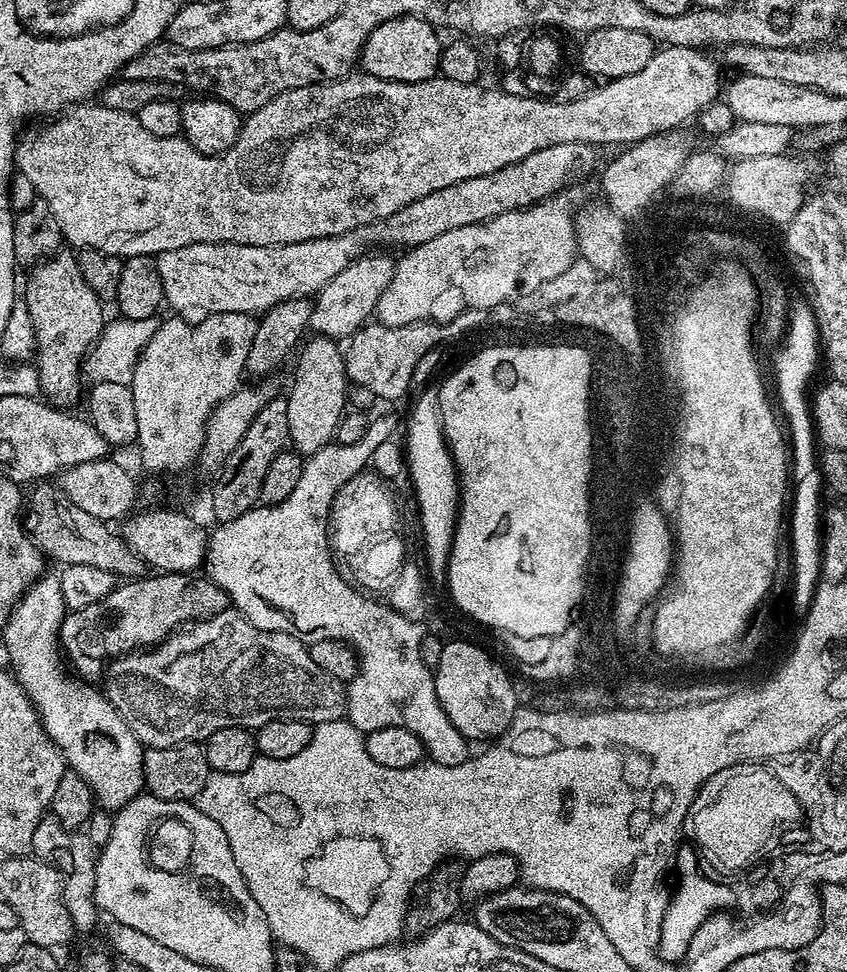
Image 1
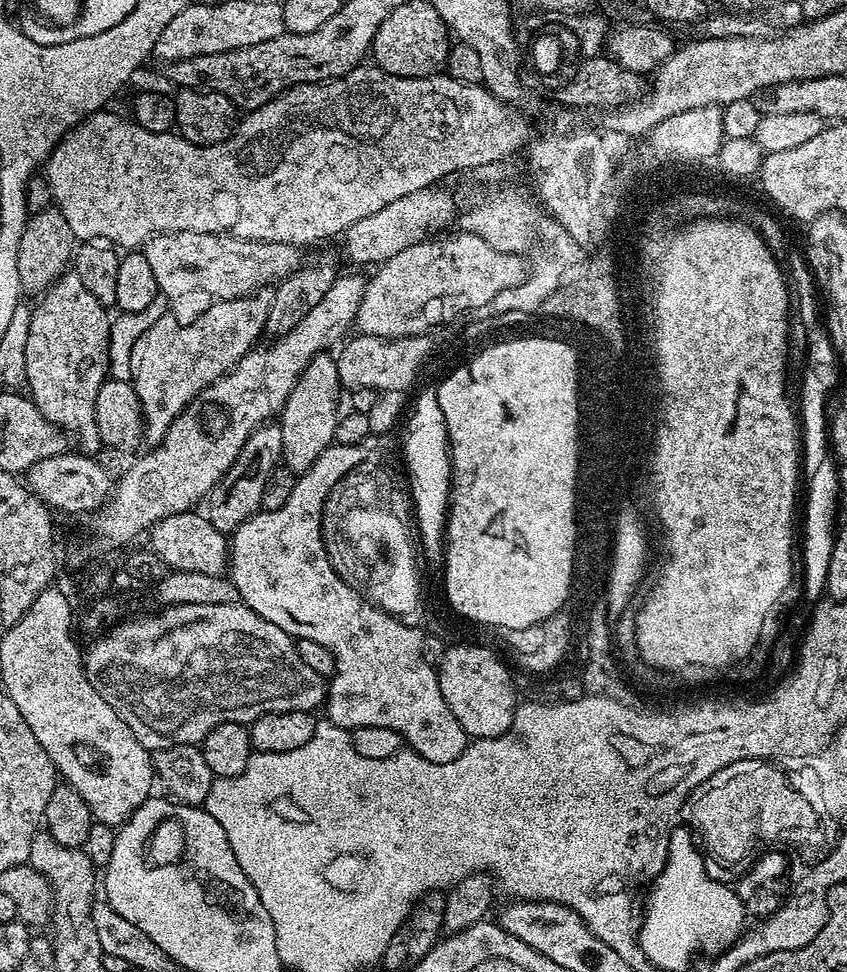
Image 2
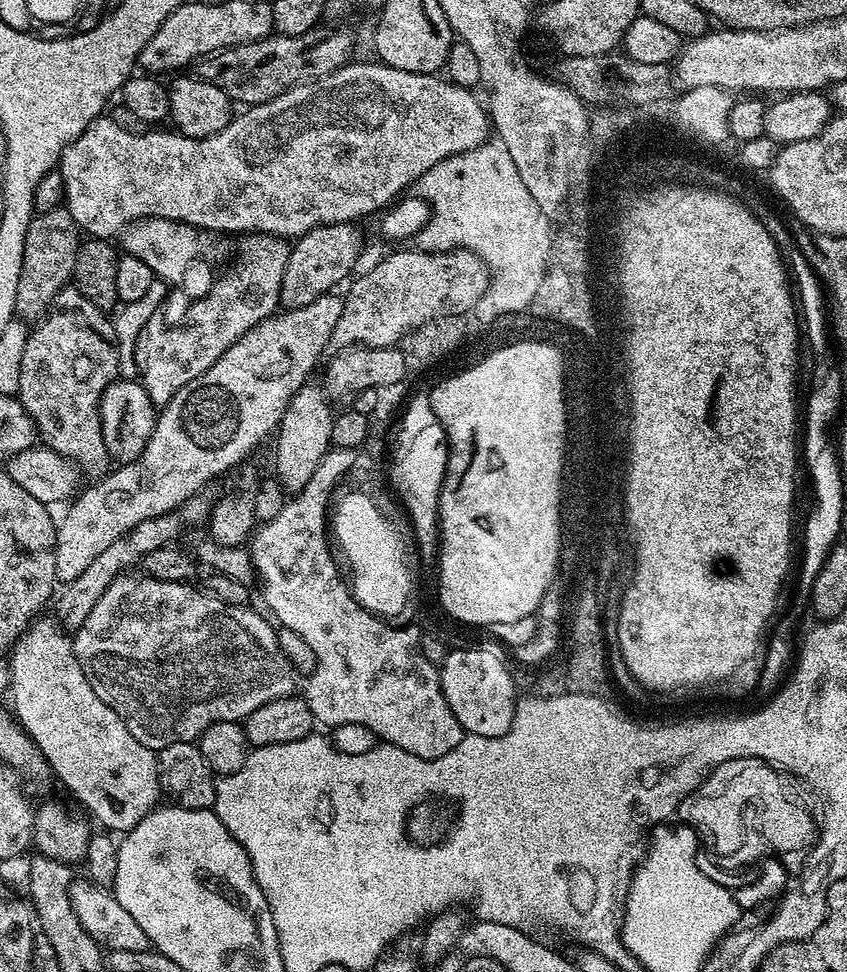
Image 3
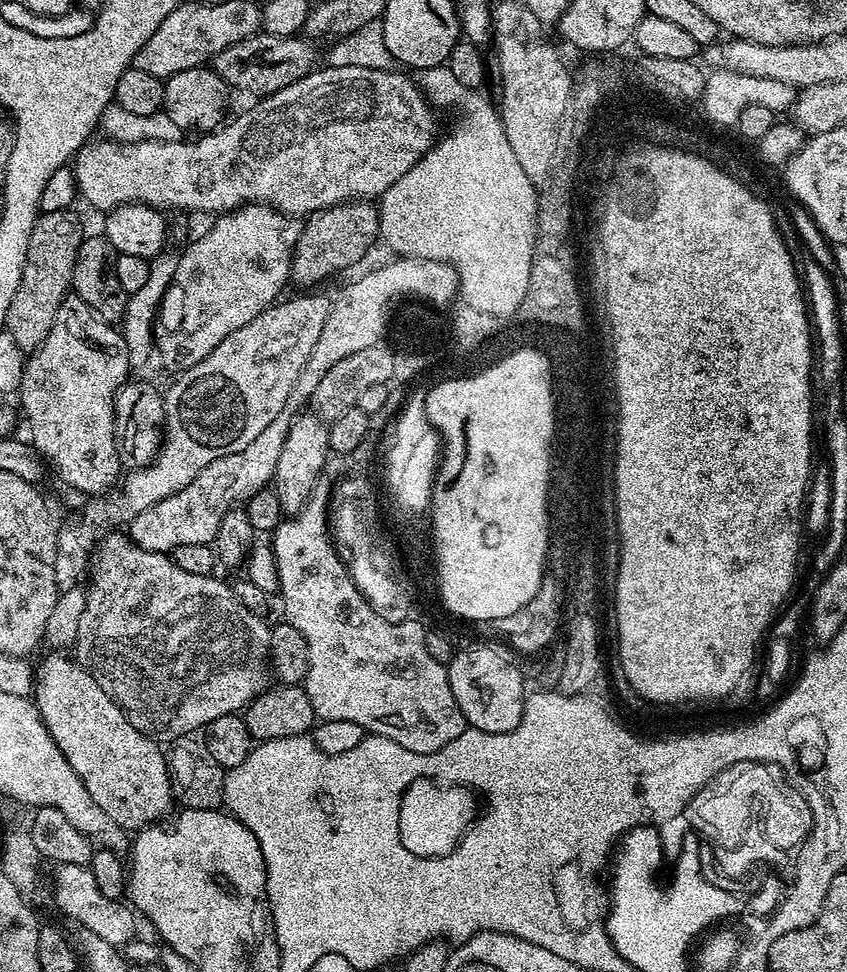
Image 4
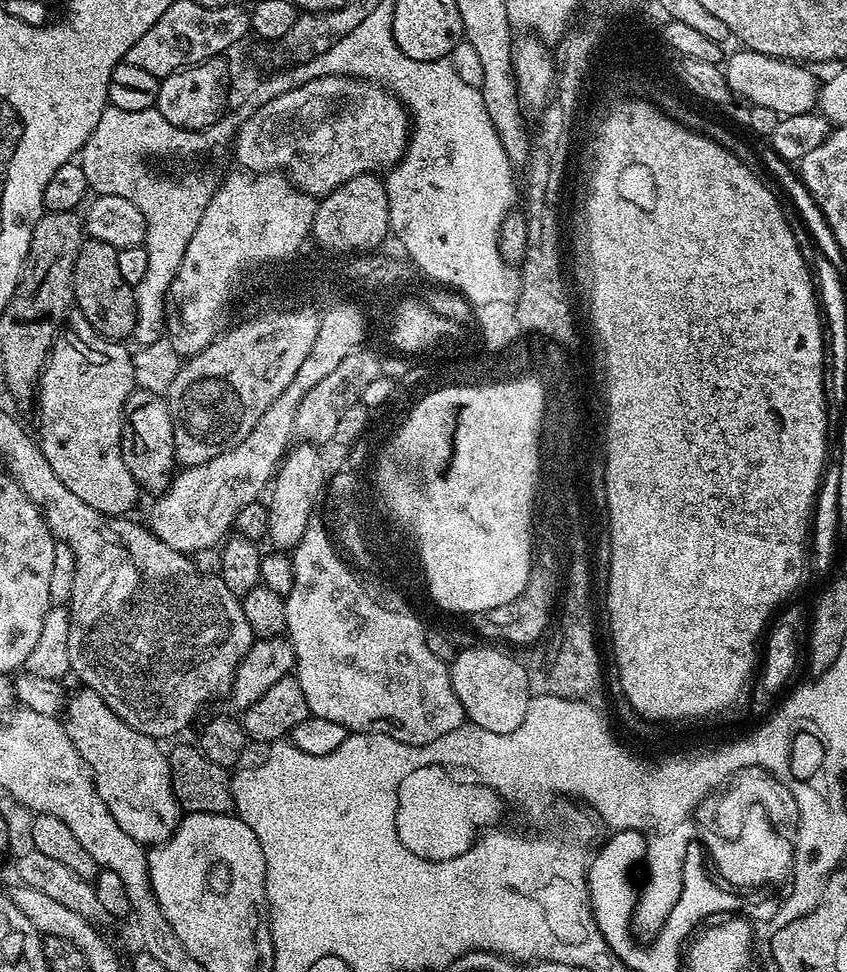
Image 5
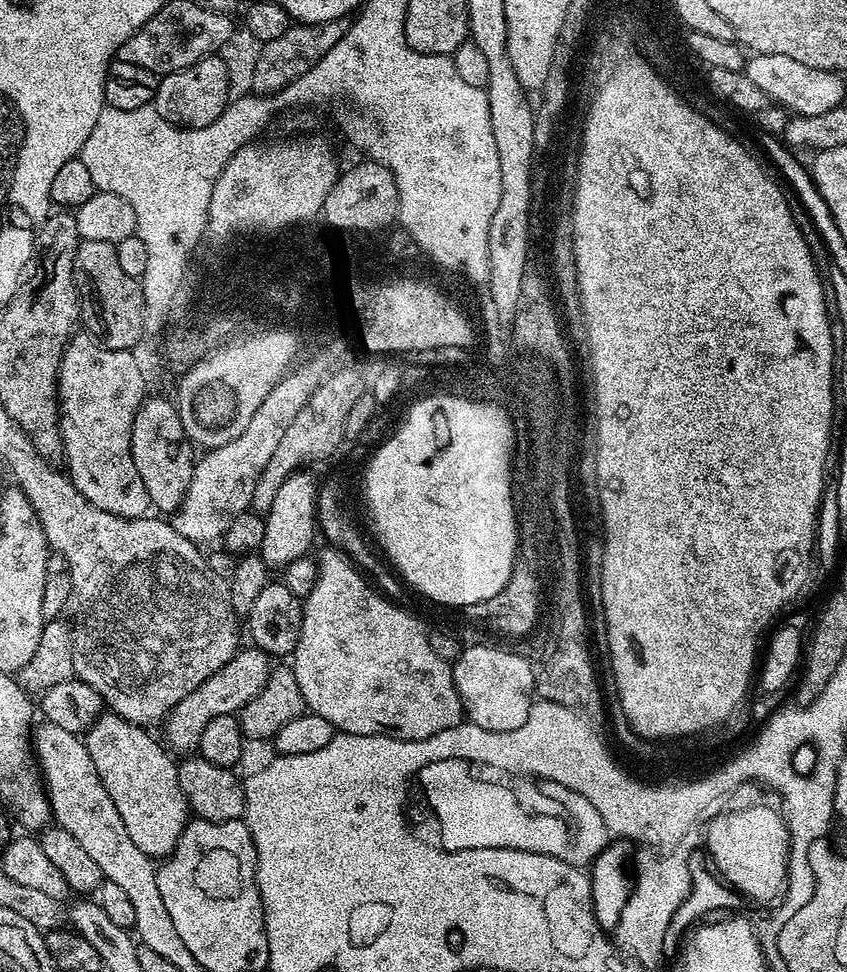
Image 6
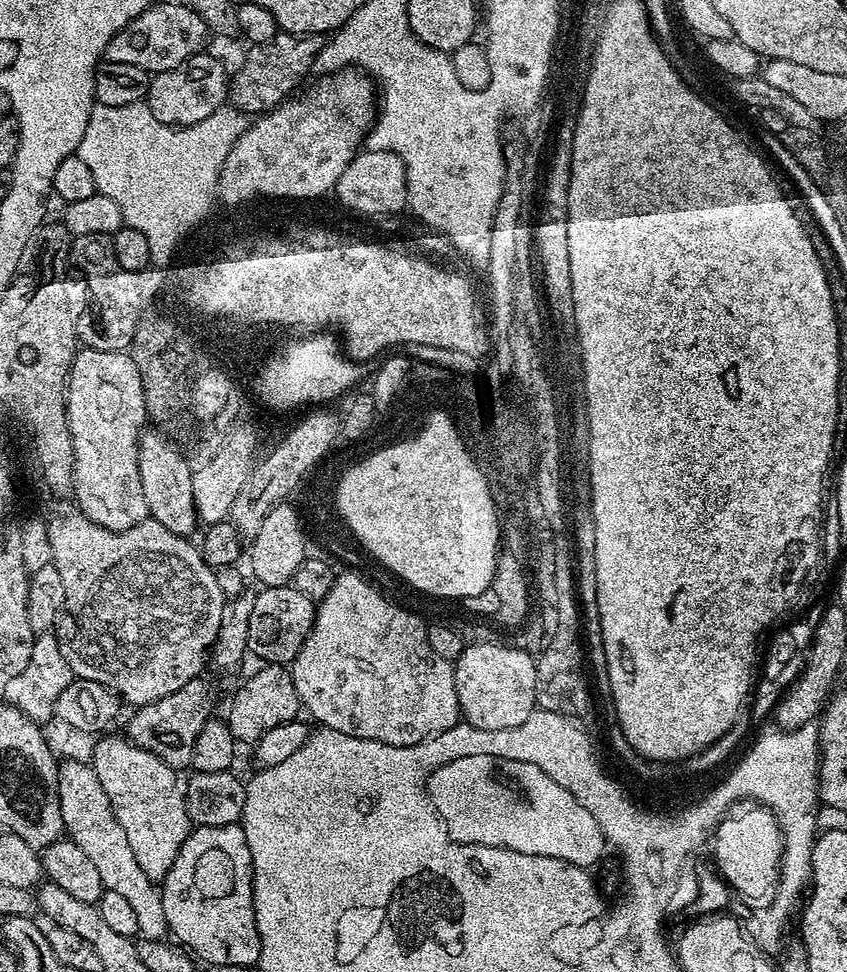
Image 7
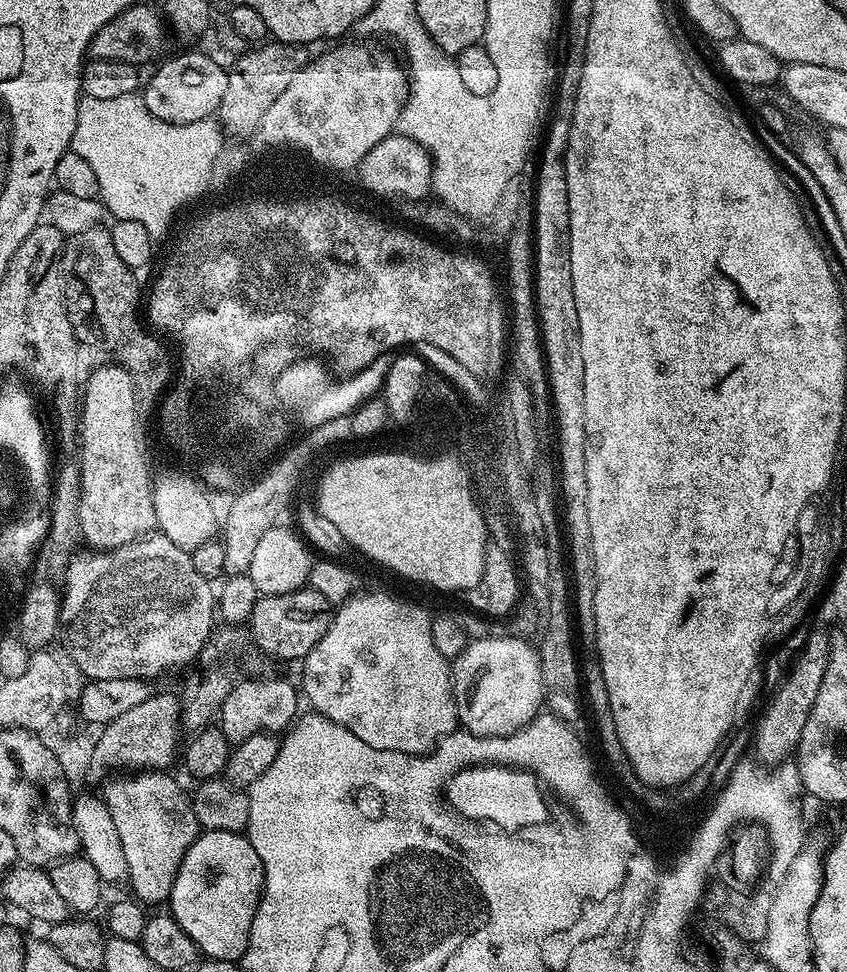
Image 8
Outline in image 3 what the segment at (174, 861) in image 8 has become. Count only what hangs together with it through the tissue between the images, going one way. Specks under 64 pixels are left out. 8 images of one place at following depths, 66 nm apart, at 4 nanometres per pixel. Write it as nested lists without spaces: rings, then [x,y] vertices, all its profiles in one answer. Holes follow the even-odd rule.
[[[44,614],[33,620],[10,649],[8,668],[12,672],[11,711],[39,748],[47,767],[52,767],[61,782],[72,791],[73,798],[88,810],[87,815],[109,833],[129,832],[157,807],[159,800],[156,799],[161,799],[157,753],[142,746],[142,742],[138,742],[138,738],[130,734],[124,719],[110,706],[106,706],[106,702],[102,702],[98,694],[94,694],[94,686],[90,686],[76,652],[72,649],[72,636],[55,615],[48,615]]]

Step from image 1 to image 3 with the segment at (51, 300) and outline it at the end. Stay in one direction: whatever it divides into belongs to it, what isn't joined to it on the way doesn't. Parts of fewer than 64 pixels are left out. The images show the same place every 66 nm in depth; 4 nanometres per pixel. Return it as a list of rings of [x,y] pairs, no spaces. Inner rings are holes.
[[[74,286],[62,289],[48,307],[48,315],[43,317],[29,331],[26,350],[22,354],[22,374],[18,377],[20,387],[18,399],[36,423],[39,439],[66,459],[72,460],[81,473],[100,478],[109,471],[110,457],[108,447],[102,438],[100,421],[100,399],[113,380],[117,379],[120,370],[120,353],[116,341],[110,335],[110,320],[86,294]]]

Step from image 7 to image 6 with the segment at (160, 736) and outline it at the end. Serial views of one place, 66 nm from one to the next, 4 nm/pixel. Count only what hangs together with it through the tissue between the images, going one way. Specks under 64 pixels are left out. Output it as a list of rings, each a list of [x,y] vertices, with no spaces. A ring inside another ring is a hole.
[[[255,646],[241,647],[236,655],[230,658],[230,662],[226,662],[226,666],[222,666],[222,670],[218,670],[213,676],[206,678],[206,682],[202,682],[202,686],[198,686],[198,690],[194,690],[186,698],[182,698],[182,702],[178,702],[178,706],[174,706],[168,713],[166,717],[167,747],[173,753],[195,753],[200,746],[202,730],[206,730],[208,723],[213,718],[231,716],[245,708],[259,694],[262,686],[266,686],[273,667],[273,661],[262,649]]]

